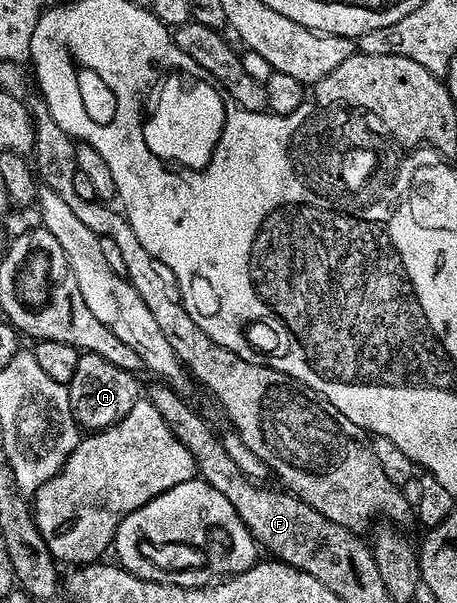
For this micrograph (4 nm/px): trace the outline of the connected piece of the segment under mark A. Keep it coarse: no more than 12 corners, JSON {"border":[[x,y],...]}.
{"border":[[80,353],[66,386],[87,432],[116,426],[140,401],[132,371]]}

